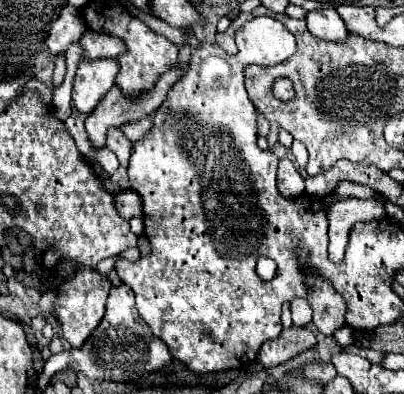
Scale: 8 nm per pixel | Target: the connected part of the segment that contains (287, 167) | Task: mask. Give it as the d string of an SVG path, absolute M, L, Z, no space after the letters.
M289 159L279 161L277 189L283 197L295 197L295 193L303 193L303 177L299 175L293 161L289 161Z

